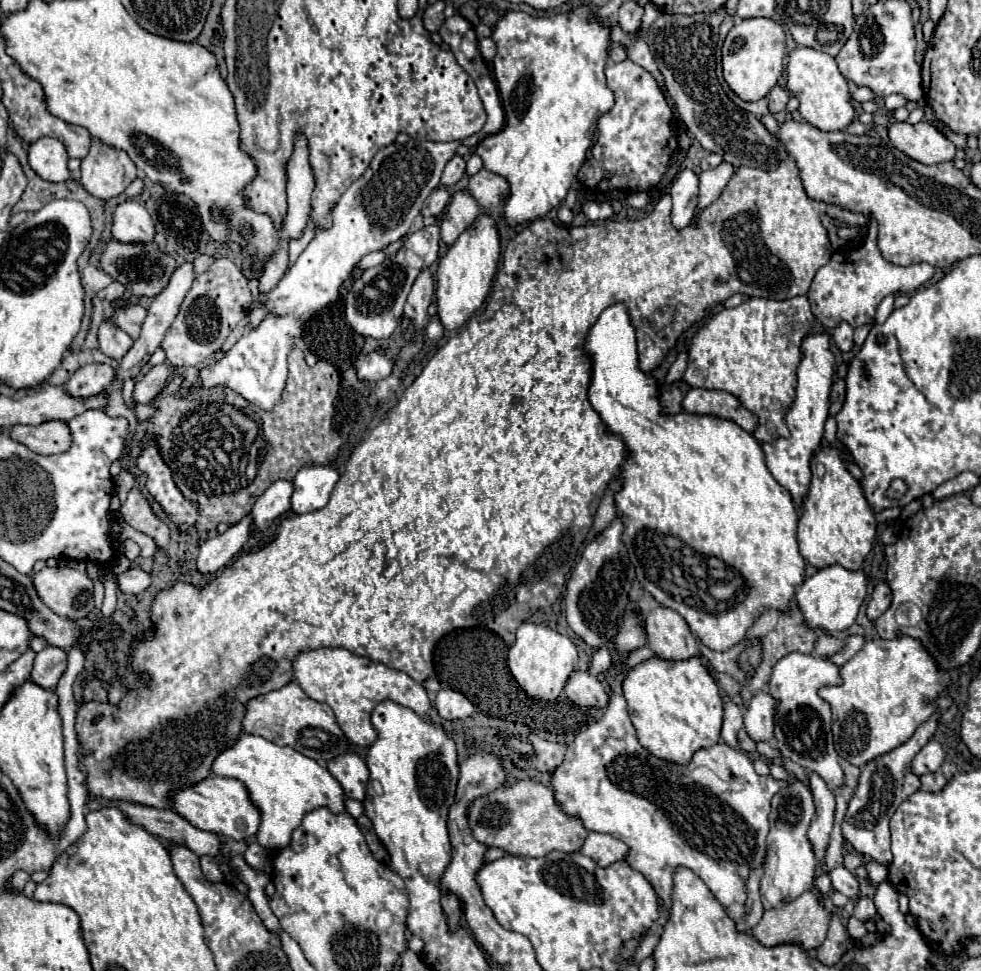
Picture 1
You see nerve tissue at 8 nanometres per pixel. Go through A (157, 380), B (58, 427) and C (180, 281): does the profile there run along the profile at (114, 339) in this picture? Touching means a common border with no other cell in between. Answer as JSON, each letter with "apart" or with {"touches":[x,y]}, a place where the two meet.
{"A":"apart","B":"apart","C":{"touches":[128,350]}}

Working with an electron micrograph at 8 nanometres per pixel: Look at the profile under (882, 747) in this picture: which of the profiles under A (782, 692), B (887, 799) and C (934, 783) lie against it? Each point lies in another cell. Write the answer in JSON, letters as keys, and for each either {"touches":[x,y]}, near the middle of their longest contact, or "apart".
{"A":{"touches":[830,709]},"B":{"touches":[899,744]},"C":"apart"}

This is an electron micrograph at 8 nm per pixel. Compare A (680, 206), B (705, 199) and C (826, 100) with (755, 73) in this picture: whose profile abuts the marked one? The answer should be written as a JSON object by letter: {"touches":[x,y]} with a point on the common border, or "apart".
{"A":"apart","B":"apart","C":{"touches":[783,65]}}

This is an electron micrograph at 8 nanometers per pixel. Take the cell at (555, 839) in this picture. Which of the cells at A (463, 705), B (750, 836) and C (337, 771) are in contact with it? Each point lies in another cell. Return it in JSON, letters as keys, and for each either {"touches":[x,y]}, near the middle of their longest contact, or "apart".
{"A":"apart","B":{"touches":[565,812]},"C":"apart"}

